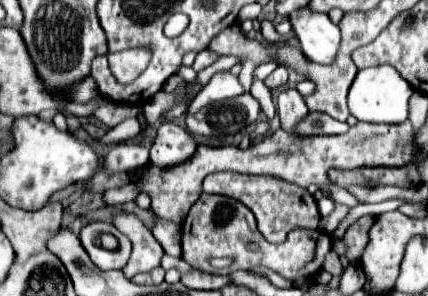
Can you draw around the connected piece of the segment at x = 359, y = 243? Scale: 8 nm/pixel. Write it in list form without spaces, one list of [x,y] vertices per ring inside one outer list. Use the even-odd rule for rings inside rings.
[[[363,215],[359,217],[345,233],[343,241],[349,245],[349,251],[347,251],[347,259],[355,259],[359,257],[361,249],[365,247],[365,243],[369,241],[369,227],[373,225],[373,215]]]

